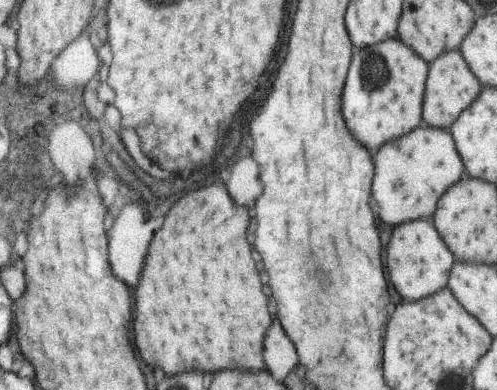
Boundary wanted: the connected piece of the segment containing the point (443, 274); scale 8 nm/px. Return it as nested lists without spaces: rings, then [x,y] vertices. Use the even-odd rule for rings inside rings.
[[[432,219],[401,224],[393,230],[386,248],[386,264],[390,264],[390,280],[404,300],[420,300],[434,295],[449,283],[455,258],[438,234]]]

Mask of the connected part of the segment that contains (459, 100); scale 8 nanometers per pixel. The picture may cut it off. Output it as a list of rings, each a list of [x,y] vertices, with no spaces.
[[[459,50],[441,54],[429,64],[423,98],[423,124],[448,130],[481,94],[479,80],[468,68]]]

